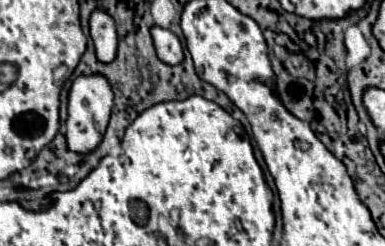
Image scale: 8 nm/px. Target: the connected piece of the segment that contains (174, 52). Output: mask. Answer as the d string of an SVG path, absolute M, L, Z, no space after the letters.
M153 26L151 38L153 38L159 60L163 60L165 64L179 64L183 60L183 46L171 30L161 28L161 26Z

